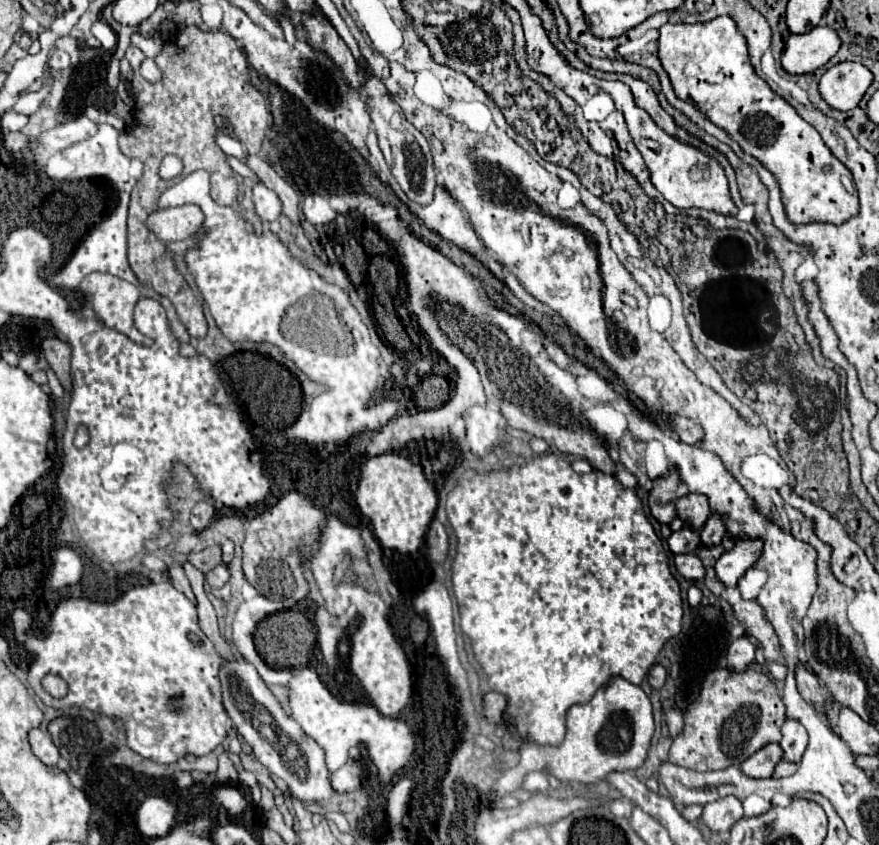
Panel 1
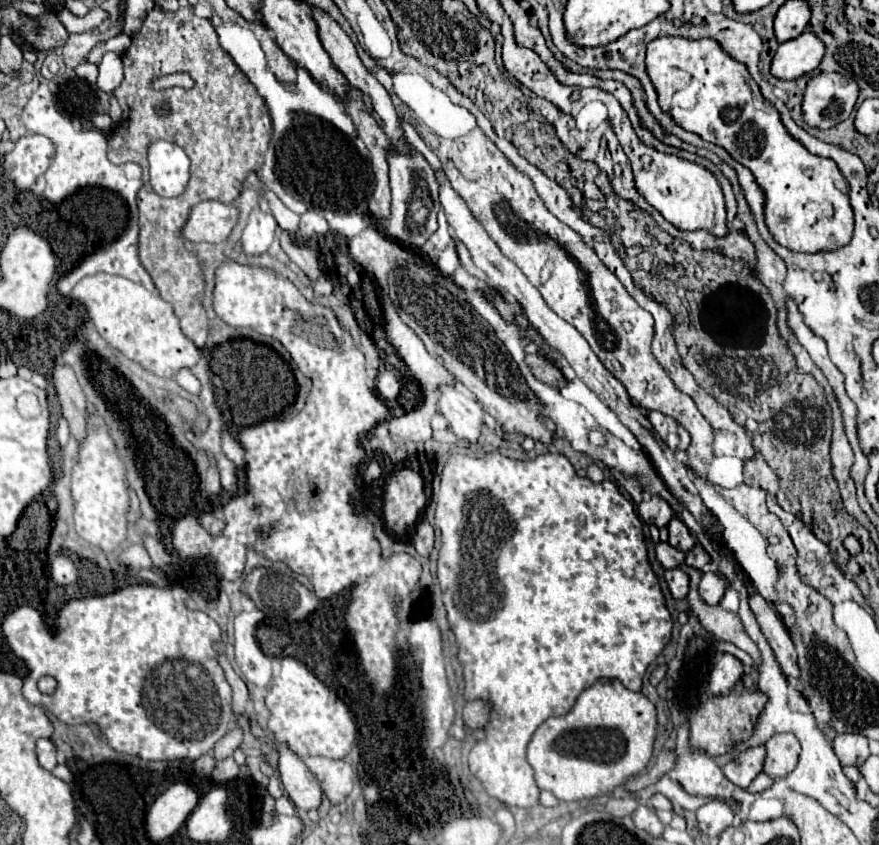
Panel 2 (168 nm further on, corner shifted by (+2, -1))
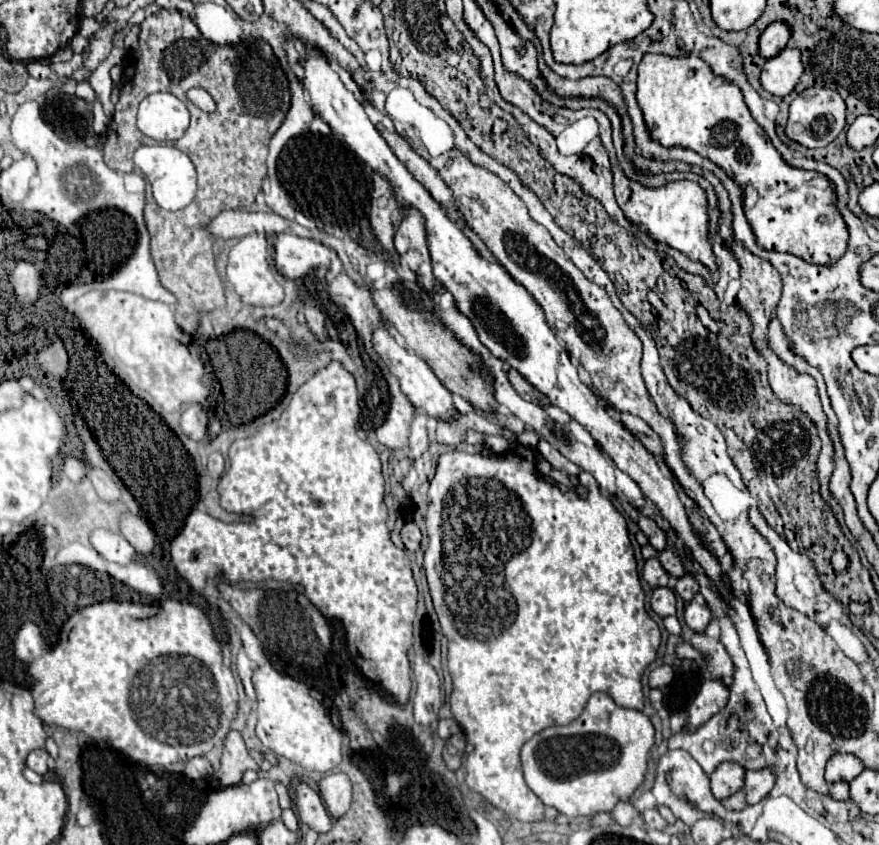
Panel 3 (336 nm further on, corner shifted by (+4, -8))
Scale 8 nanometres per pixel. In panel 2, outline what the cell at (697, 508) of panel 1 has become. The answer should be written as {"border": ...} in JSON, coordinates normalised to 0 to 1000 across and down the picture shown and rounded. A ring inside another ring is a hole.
{"border":[[[765,611],[762,620],[760,620],[760,627],[762,627],[760,641],[762,641],[765,646],[769,646],[769,649],[783,653],[783,651],[792,644],[792,637],[785,632],[785,627],[780,625],[780,620],[778,620],[774,613]]]}

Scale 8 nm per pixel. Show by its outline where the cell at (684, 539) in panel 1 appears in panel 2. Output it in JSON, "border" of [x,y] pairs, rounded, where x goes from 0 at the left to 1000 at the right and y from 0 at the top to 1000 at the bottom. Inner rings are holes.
{"border":[[[751,641],[746,646],[746,660],[749,665],[755,670],[755,672],[769,672],[769,670],[776,670],[778,667],[778,653],[762,646],[760,641]]]}

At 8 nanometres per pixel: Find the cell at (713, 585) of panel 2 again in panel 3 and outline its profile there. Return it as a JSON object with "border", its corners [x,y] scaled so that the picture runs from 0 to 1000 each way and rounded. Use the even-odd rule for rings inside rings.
{"border":[[[785,711],[785,716],[780,716],[780,723],[778,723],[778,735],[780,740],[790,747],[790,749],[801,749],[801,744],[805,742],[808,737],[808,723],[803,721],[801,714],[792,714],[792,711]]]}

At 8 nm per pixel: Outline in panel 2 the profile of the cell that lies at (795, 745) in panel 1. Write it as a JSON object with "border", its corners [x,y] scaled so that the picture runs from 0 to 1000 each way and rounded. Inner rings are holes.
{"border":[[[899,866],[881,869],[871,883],[874,883],[871,888],[874,892],[869,902],[869,914],[874,918],[890,921],[906,909],[908,895],[910,895],[910,878],[903,869]]]}

